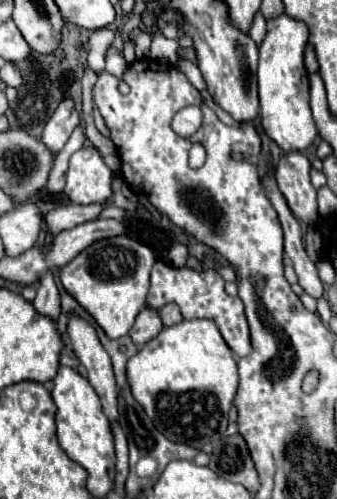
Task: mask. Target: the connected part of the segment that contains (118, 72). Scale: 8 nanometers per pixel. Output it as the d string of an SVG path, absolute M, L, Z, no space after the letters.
M110 54L110 56L106 58L106 72L110 72L112 76L122 78L122 76L124 76L124 72L126 72L126 68L128 68L128 62L124 60L124 56Z

